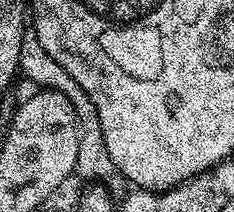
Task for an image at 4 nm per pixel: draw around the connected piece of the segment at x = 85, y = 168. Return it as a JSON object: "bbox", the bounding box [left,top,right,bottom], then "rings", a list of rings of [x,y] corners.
{"bbox":[18,27,125,193],"rings":[[[28,27],[22,33],[18,74],[24,75],[29,82],[36,83],[34,85],[36,88],[60,91],[65,93],[65,97],[69,97],[69,101],[75,110],[75,116],[79,118],[75,175],[78,178],[87,179],[83,181],[101,183],[112,193],[122,192],[125,187],[125,180],[109,157],[109,148],[105,146],[105,133],[101,133],[101,121],[97,117],[97,109],[93,105],[93,101],[89,101],[85,89],[81,89],[81,85],[77,85],[77,81],[73,81],[73,77],[69,77],[69,73],[65,73],[65,69],[61,69],[61,65],[42,48],[41,41],[38,40],[33,27]]]}

